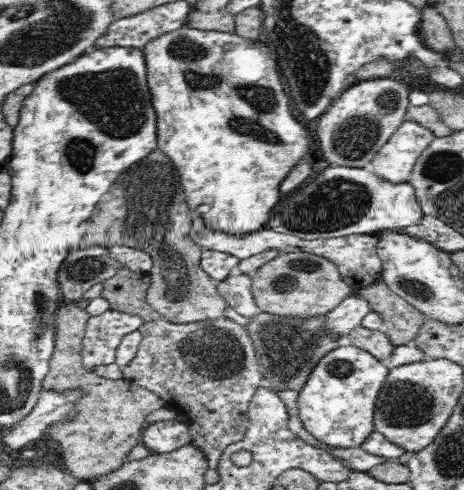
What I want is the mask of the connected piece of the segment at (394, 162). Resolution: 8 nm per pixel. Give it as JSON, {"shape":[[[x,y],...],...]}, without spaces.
{"shape":[[[405,120],[372,159],[375,174],[393,185],[408,183],[419,155],[435,138],[419,122]]]}

